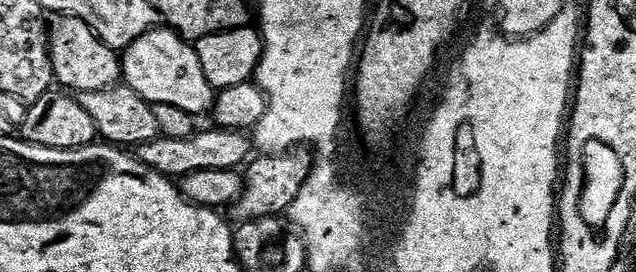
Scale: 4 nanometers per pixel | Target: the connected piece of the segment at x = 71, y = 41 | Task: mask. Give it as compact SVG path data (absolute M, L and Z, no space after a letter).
M75 16L55 19L50 34L50 61L54 67L55 81L74 94L99 92L115 87L122 80L122 62L119 53L108 47L87 24Z

